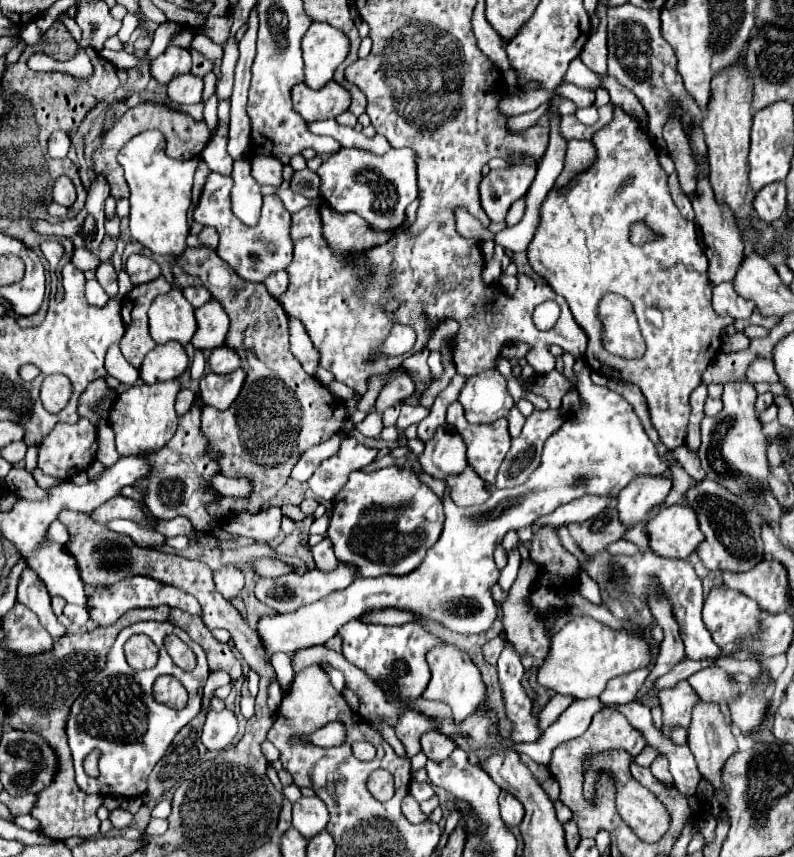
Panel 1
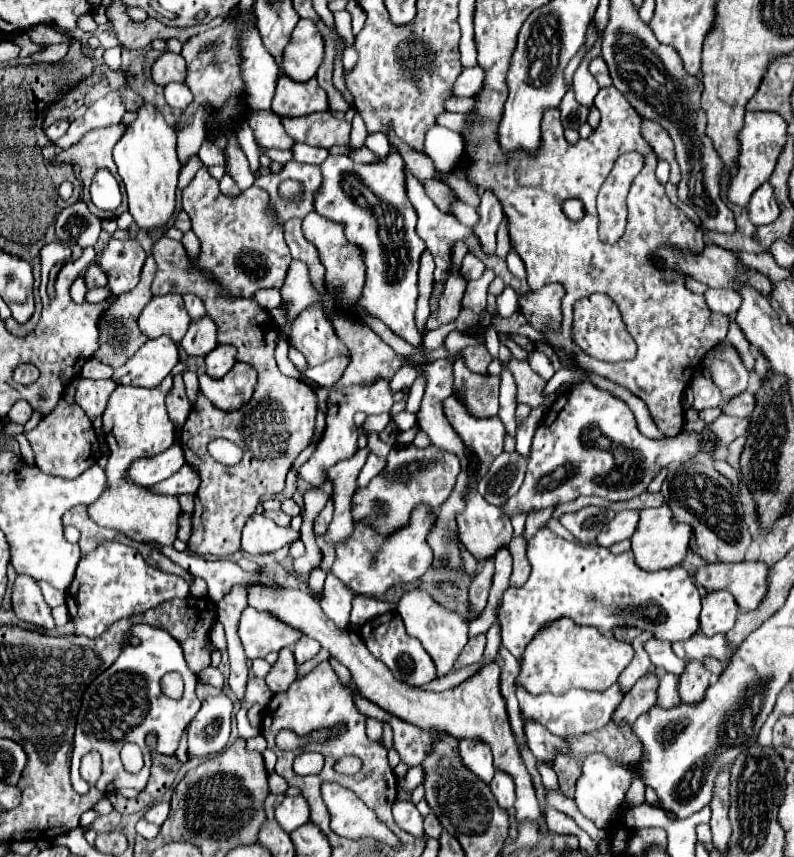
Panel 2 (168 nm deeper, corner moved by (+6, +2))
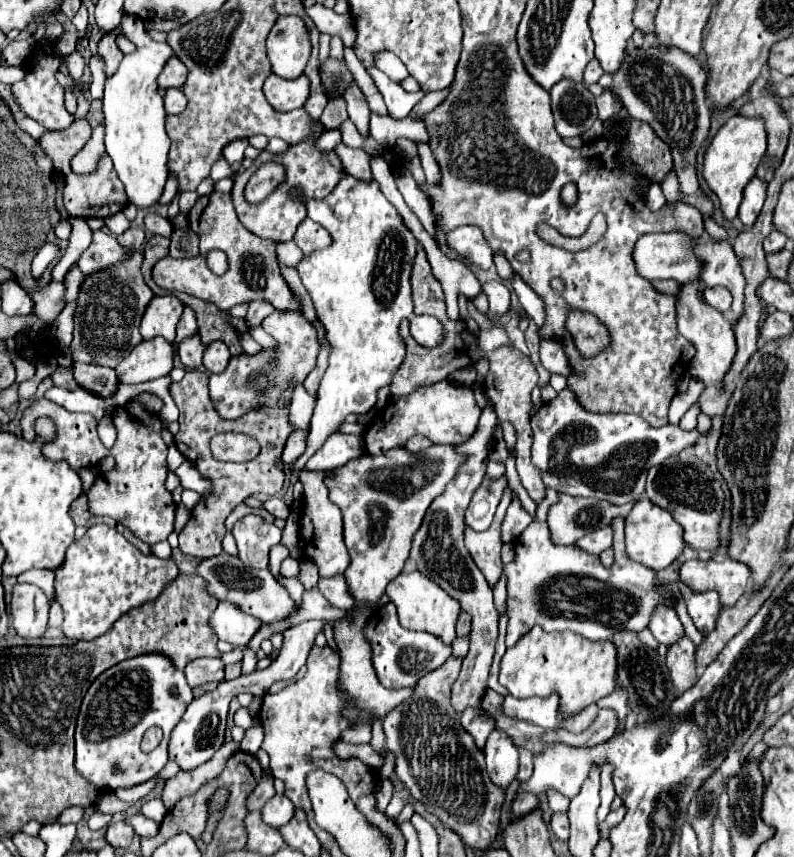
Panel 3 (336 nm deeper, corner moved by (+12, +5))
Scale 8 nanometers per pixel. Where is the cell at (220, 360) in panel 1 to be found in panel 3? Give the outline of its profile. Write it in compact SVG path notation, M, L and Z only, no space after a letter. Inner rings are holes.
M216 341L216 343L210 343L204 351L204 367L210 371L210 373L220 373L226 369L230 361L230 351L228 347L222 343L222 341Z

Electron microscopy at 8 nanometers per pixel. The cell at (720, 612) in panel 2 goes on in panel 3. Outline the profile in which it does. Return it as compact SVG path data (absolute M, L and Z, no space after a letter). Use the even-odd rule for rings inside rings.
M704 591L704 593L692 593L688 597L688 615L692 617L696 629L702 635L712 633L716 627L716 617L720 613L720 595L716 591Z

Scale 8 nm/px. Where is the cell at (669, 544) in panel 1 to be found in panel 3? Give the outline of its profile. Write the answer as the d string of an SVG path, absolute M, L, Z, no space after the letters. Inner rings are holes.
M642 499L628 513L628 517L626 517L626 553L632 561L636 561L648 569L662 571L682 553L684 545L686 543L682 539L680 525L676 525L676 521L670 517L670 513L666 513L652 501Z

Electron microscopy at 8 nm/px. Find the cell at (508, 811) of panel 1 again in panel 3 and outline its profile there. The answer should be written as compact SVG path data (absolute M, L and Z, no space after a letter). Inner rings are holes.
M492 731L486 747L484 747L484 755L486 755L486 765L488 765L488 775L492 779L494 785L506 789L518 773L518 749L512 743L512 739L502 733L502 731Z

